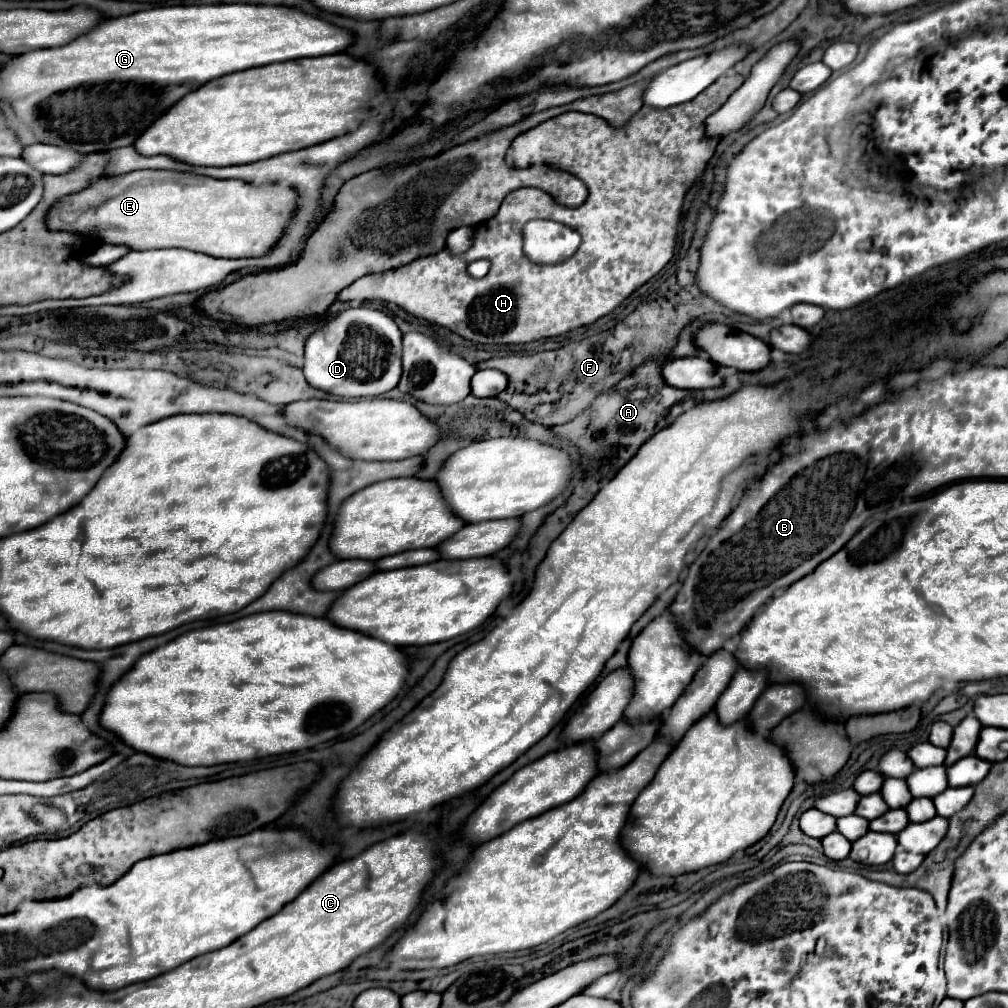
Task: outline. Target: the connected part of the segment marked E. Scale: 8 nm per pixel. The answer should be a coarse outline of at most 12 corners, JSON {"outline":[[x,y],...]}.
{"outline":[[178,170],[102,178],[48,228],[268,254],[300,194]]}

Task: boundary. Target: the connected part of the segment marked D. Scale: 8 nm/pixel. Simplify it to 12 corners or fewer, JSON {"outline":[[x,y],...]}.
{"outline":[[348,308],[308,336],[304,378],[342,398],[402,376],[388,314]]}

